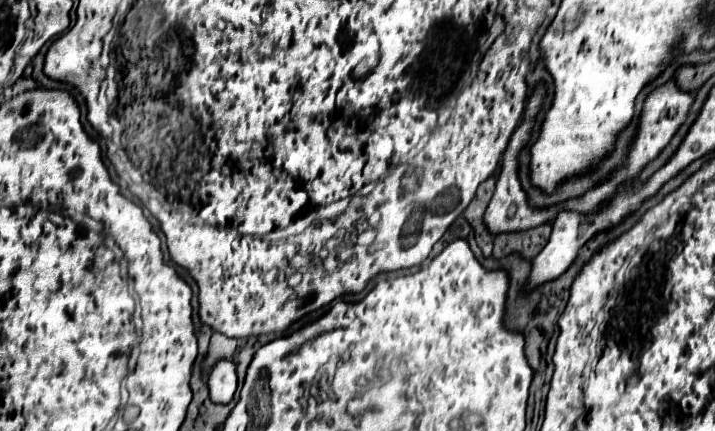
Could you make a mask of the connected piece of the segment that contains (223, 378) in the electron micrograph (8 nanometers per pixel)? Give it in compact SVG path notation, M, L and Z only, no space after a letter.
M218 361L210 373L208 387L210 387L210 399L214 403L220 403L220 405L230 403L238 387L236 365L232 361Z

